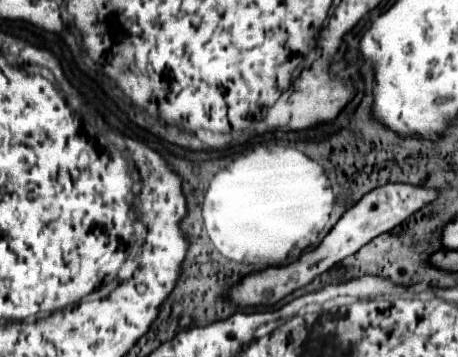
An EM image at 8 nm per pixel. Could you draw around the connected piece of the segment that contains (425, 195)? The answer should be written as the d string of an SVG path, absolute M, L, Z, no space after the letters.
M388 183L388 185L376 187L374 191L366 193L354 207L350 207L340 217L340 221L332 227L332 231L324 237L324 241L316 249L304 253L304 257L300 257L298 261L294 261L290 265L270 267L260 273L248 275L246 279L242 279L240 285L236 285L232 289L232 301L238 305L260 305L260 303L274 305L274 303L278 303L282 297L286 297L294 289L300 289L306 283L310 283L316 275L332 269L342 259L354 255L360 247L370 243L374 237L398 227L408 217L412 217L416 211L420 211L422 207L434 203L438 199L438 195L440 193L436 189L408 185L408 183Z

